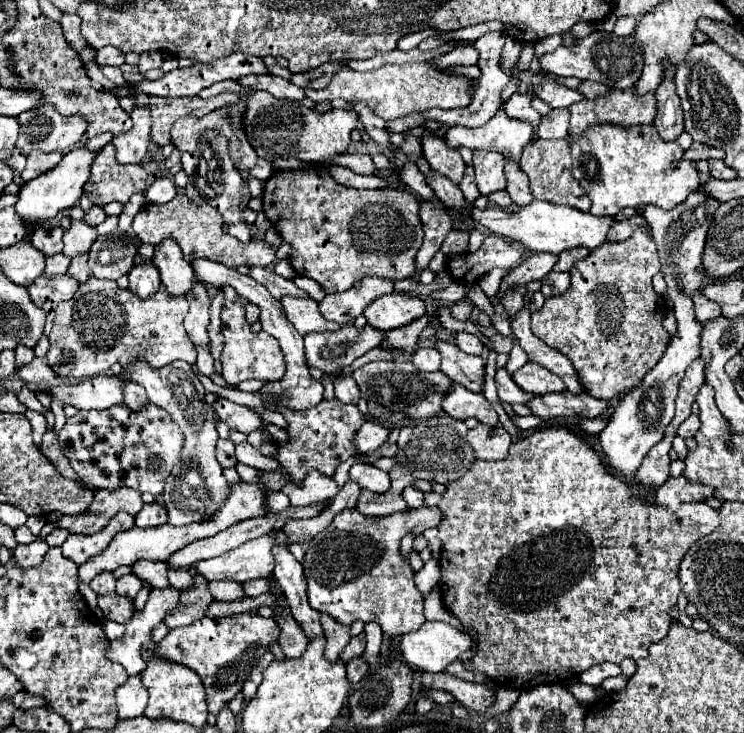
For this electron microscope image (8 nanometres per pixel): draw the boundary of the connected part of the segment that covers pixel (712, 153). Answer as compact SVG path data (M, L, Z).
M693 142L687 150L685 150L685 160L693 160L693 162L699 162L699 160L709 160L709 158L719 158L723 160L725 158L725 152L723 150L717 150L717 148L709 148L701 142Z

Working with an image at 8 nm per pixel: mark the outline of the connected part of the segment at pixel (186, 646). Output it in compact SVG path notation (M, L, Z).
M237 614L225 618L201 618L187 626L173 628L159 644L157 652L171 662L189 666L199 674L207 692L209 712L219 714L219 710L241 690L249 680L251 670L259 658L269 650L269 644L277 640L279 626L273 618L263 618L259 614Z

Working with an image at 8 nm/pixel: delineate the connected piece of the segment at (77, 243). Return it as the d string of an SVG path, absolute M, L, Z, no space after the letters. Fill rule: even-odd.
M71 220L71 226L65 230L63 242L63 254L73 258L79 256L83 252L89 252L89 246L95 242L97 238L97 230L95 226L89 226L85 220Z

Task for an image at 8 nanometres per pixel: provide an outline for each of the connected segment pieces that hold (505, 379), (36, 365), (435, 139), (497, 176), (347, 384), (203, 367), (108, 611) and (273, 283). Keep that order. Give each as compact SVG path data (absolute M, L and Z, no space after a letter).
M505 368L497 370L495 374L495 384L497 384L497 392L499 392L499 400L501 402L507 402L507 404L527 404L533 394L527 394L525 390L521 390L513 380L511 376L507 374Z
M33 358L31 364L21 366L17 370L17 374L21 376L23 382L27 384L49 384L57 378L57 374L53 374L53 368L47 364L47 358Z
M425 132L421 136L421 148L423 148L423 158L429 162L433 170L451 178L453 184L461 182L465 172L465 162L457 150L453 150L451 146L445 146L443 138Z
M487 150L473 152L477 188L483 196L489 196L491 192L505 188L507 180L503 174L503 166L505 166L505 158L499 152L487 152Z
M341 374L335 376L335 398L341 402L347 402L347 404L357 404L359 386L353 382L353 378L347 378Z
M197 348L197 362L195 364L205 376L213 374L213 356L207 348Z
M99 594L97 596L97 606L101 608L103 616L107 620L113 620L113 622L119 622L119 624L125 624L133 612L135 612L135 606L133 606L133 600L131 598L125 598L125 596L119 596L119 594Z
M249 266L249 276L257 282L261 282L271 294L273 298L283 298L283 296L299 296L299 298L307 298L307 294L303 290L299 290L291 280L277 276L271 268L261 268L261 266Z

